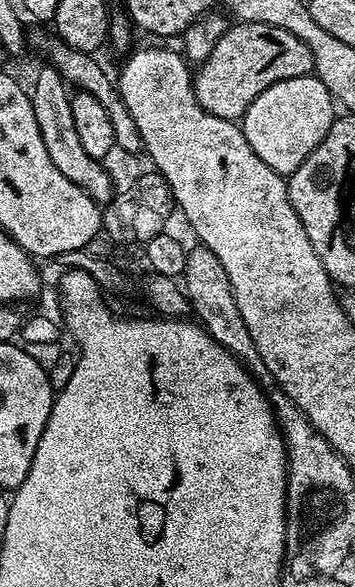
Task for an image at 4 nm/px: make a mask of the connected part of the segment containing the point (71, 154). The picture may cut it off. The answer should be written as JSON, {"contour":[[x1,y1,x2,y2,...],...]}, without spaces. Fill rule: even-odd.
{"contour":[[43,65,33,87,30,90,33,103,33,115,36,116,37,127,40,128,41,139,44,140,45,151,49,159,56,164,57,171,61,172,70,182,77,183,93,200,100,205,111,201,115,193,113,183,105,165,82,150,81,139,78,138,77,127,74,126,71,93,68,84,53,66]]}

